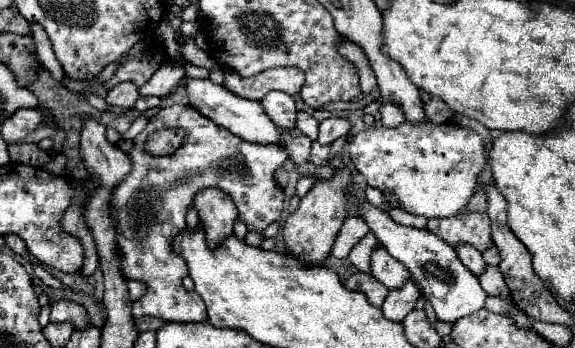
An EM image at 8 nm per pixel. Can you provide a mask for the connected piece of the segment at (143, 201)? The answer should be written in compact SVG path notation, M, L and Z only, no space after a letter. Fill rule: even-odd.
M170 105L158 111L148 127L134 139L132 173L116 187L114 207L118 211L118 249L122 255L122 271L126 279L144 281L148 291L142 299L132 303L132 315L154 315L164 321L198 323L208 321L202 297L196 291L186 291L182 279L186 275L186 263L170 251L172 237L186 227L186 209L192 205L194 193L204 187L220 187L226 191L236 207L240 219L252 231L264 231L272 221L280 219L284 207L284 191L274 181L274 171L282 167L290 157L284 147L258 145L218 127L214 121L200 115L190 105ZM172 127L184 129L184 143L170 155L150 155L146 141L152 133Z

